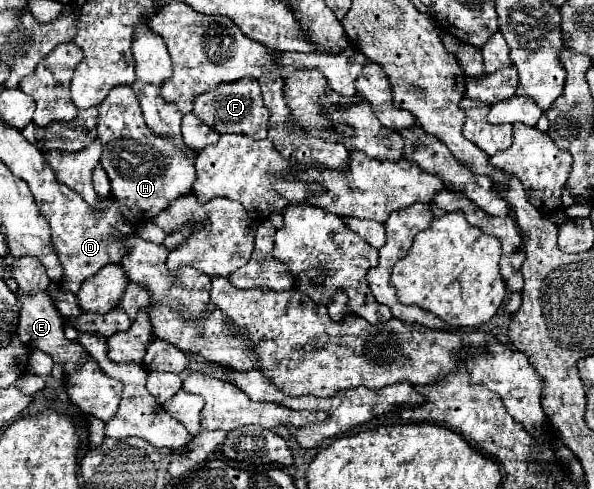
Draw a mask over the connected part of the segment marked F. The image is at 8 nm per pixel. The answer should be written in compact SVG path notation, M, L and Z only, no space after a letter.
M244 78L242 82L232 82L226 86L218 86L218 90L210 90L194 100L194 114L210 124L220 134L246 134L250 138L264 140L268 132L268 108L262 102L262 92L256 80Z

